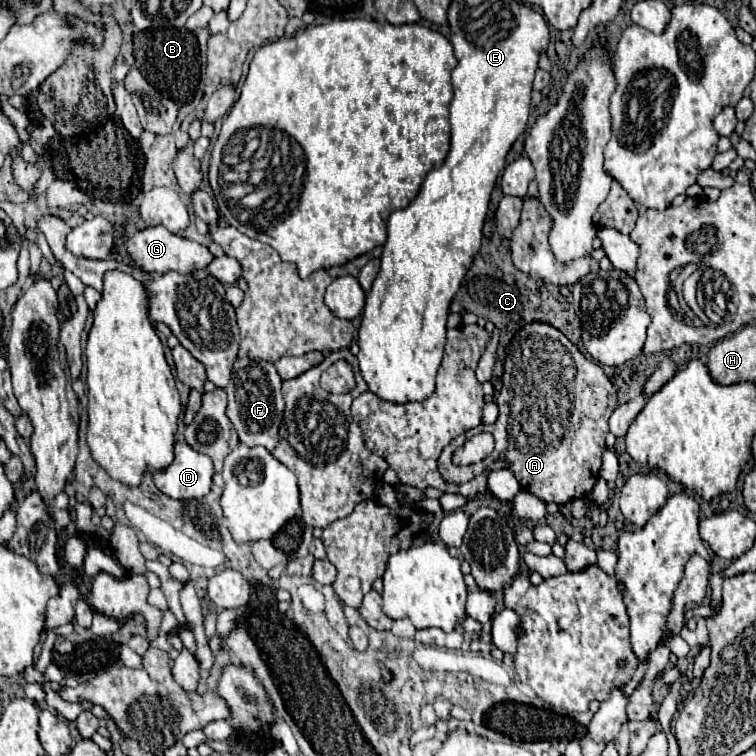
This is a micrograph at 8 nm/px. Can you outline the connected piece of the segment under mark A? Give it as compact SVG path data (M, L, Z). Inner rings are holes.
M532 321L526 323L510 341L506 347L506 359L504 359L504 375L502 375L502 389L496 397L498 403L498 419L492 425L478 425L460 437L456 437L448 447L444 447L438 467L442 473L442 479L448 483L466 483L478 477L490 463L504 459L508 463L508 469L514 473L518 479L520 487L524 491L530 491L544 503L556 503L556 505L566 505L576 497L586 497L590 495L598 471L602 465L602 453L606 451L606 435L608 435L608 419L612 411L616 409L616 387L612 381L606 377L602 367L594 361L588 361L574 343L568 341L568 337L554 329L552 325L546 325L542 321ZM478 433L492 433L496 439L496 447L492 455L488 455L484 461L474 463L474 465L454 465L452 455L456 449L464 445L464 441L472 439Z

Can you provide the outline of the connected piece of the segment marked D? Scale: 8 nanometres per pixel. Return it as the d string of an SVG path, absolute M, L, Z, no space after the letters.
M176 441L174 461L166 469L158 469L158 473L152 473L156 487L162 493L170 495L172 499L202 499L210 491L212 475L214 475L214 467L210 457L206 457L206 453L194 451L186 441Z

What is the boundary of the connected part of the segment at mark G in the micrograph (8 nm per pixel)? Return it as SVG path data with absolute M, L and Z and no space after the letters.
M148 227L144 231L138 231L136 235L128 237L126 241L126 251L132 255L138 267L146 269L148 273L168 273L168 271L178 271L178 273L192 273L198 269L206 269L208 263L214 259L208 247L190 241L186 237L180 237L176 233L170 233L166 227Z

